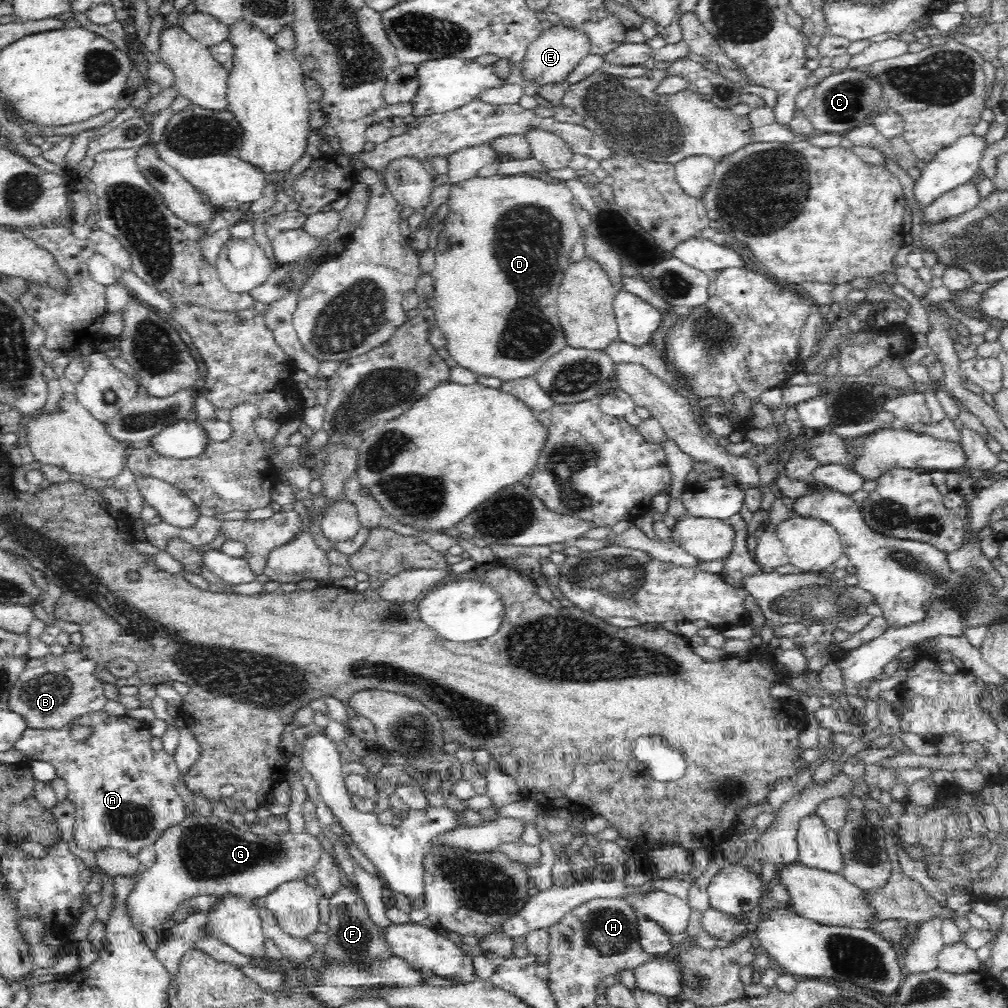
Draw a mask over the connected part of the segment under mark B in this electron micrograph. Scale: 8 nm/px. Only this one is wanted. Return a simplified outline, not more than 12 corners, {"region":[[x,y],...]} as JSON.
{"region":[[80,650],[28,661],[8,709],[60,730],[108,698]]}

